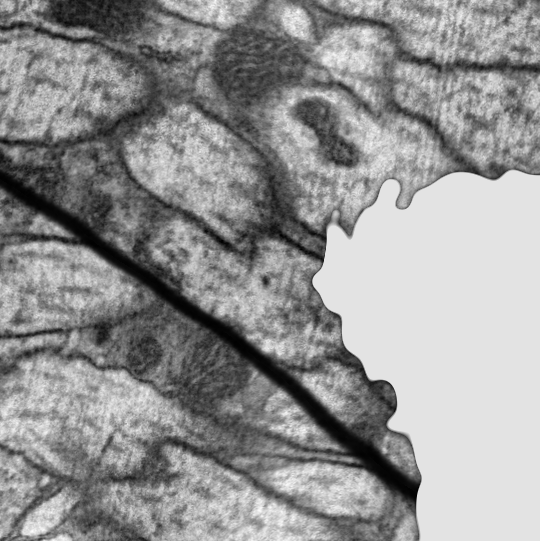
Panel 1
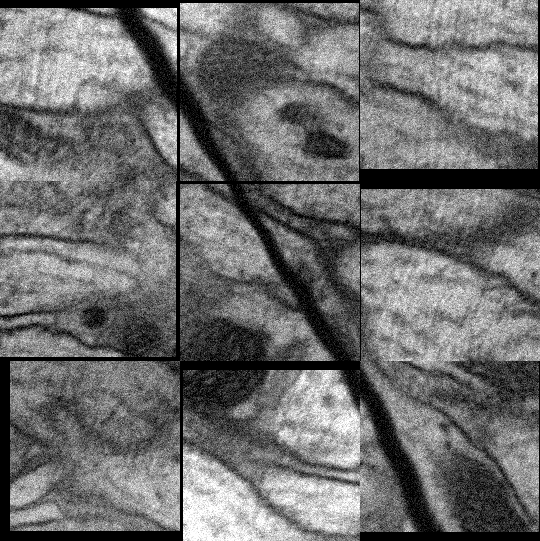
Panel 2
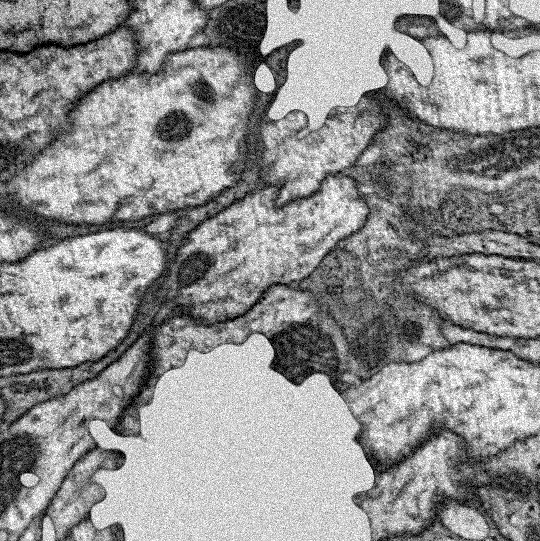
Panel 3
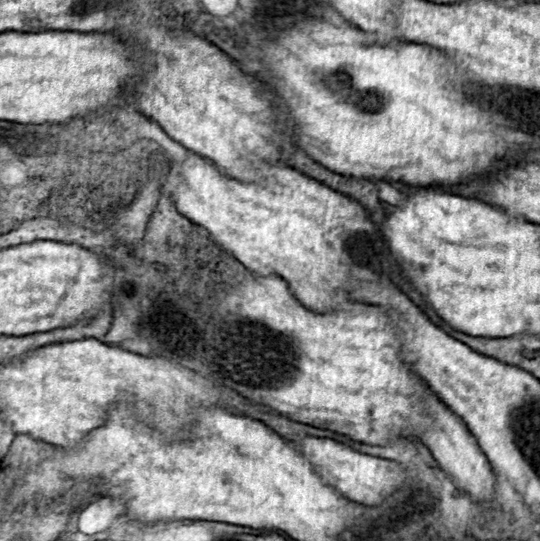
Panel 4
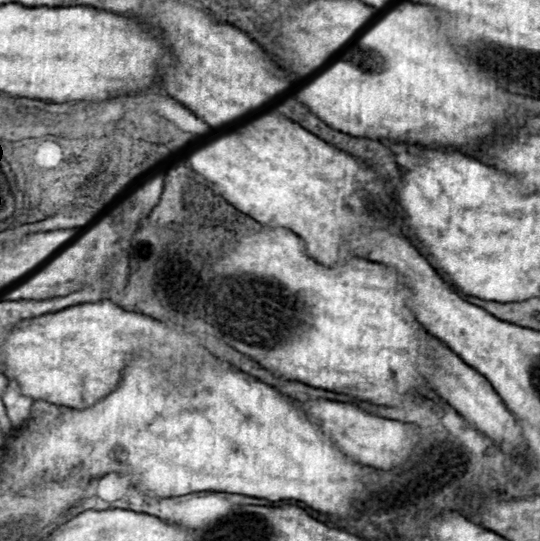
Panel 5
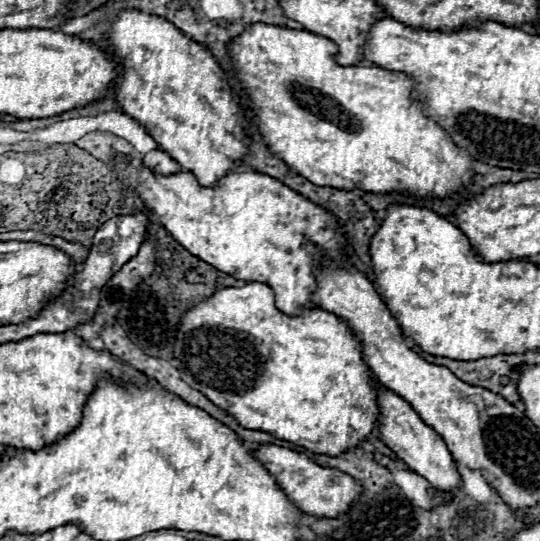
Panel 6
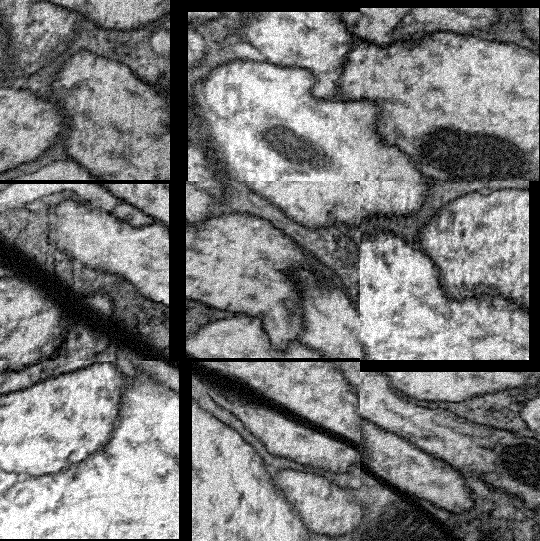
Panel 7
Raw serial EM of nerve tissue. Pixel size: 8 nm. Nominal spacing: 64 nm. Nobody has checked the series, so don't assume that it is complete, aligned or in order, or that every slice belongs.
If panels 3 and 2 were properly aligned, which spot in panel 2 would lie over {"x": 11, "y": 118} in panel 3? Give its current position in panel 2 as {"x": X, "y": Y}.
{"x": 487, "y": 107}

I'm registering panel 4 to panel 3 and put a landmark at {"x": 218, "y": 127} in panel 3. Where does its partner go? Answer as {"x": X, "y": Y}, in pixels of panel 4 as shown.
{"x": 335, "y": 107}

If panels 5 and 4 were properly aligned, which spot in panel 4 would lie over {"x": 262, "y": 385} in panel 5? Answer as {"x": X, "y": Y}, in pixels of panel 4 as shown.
{"x": 248, "y": 419}

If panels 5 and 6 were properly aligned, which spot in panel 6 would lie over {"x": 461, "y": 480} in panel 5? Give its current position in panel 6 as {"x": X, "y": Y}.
{"x": 409, "y": 536}

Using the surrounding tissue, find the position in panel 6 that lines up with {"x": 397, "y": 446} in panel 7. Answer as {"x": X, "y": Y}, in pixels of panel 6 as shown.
{"x": 397, "y": 404}

